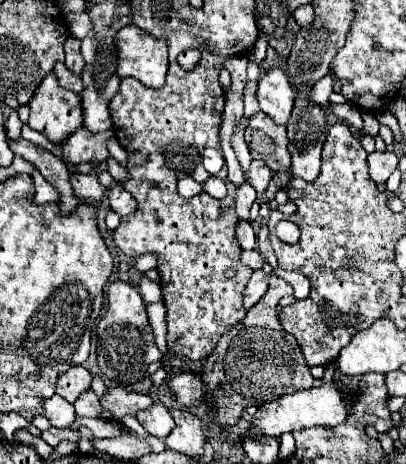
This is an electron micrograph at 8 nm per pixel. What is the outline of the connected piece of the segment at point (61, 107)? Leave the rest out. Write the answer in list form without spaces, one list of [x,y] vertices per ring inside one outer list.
[[[53,72],[39,84],[29,102],[29,108],[29,128],[41,132],[53,144],[65,142],[69,134],[83,126],[81,98],[71,90],[61,88]]]

